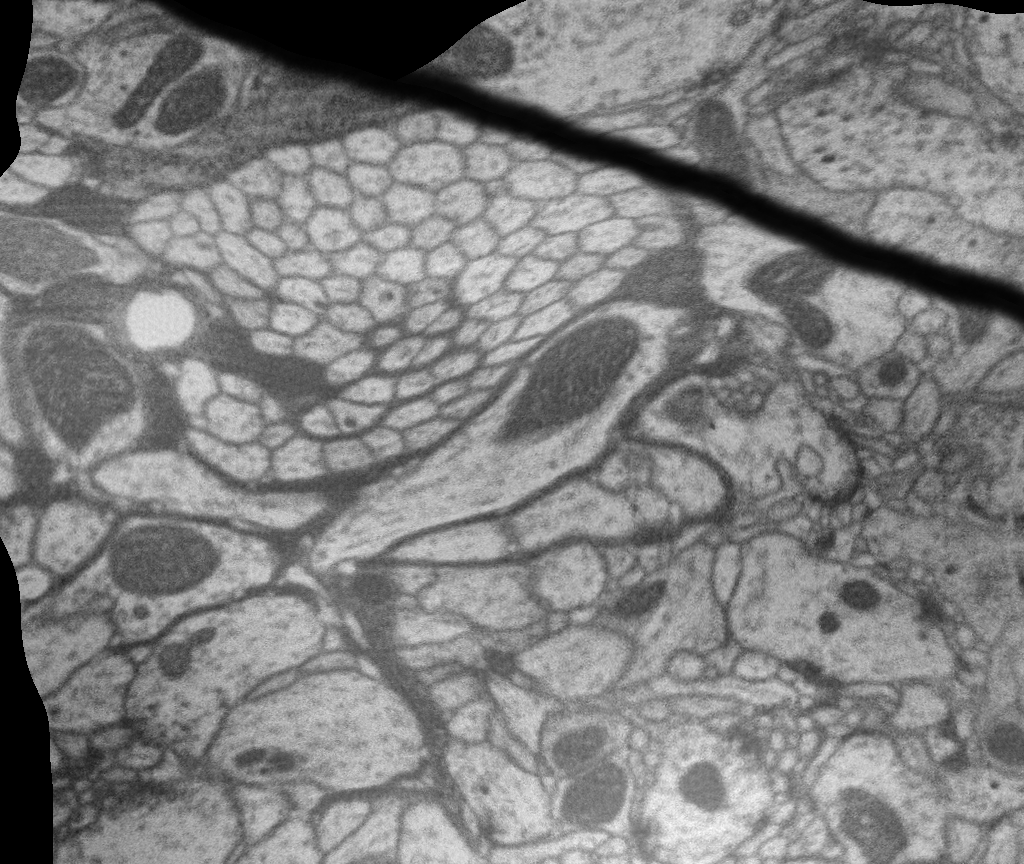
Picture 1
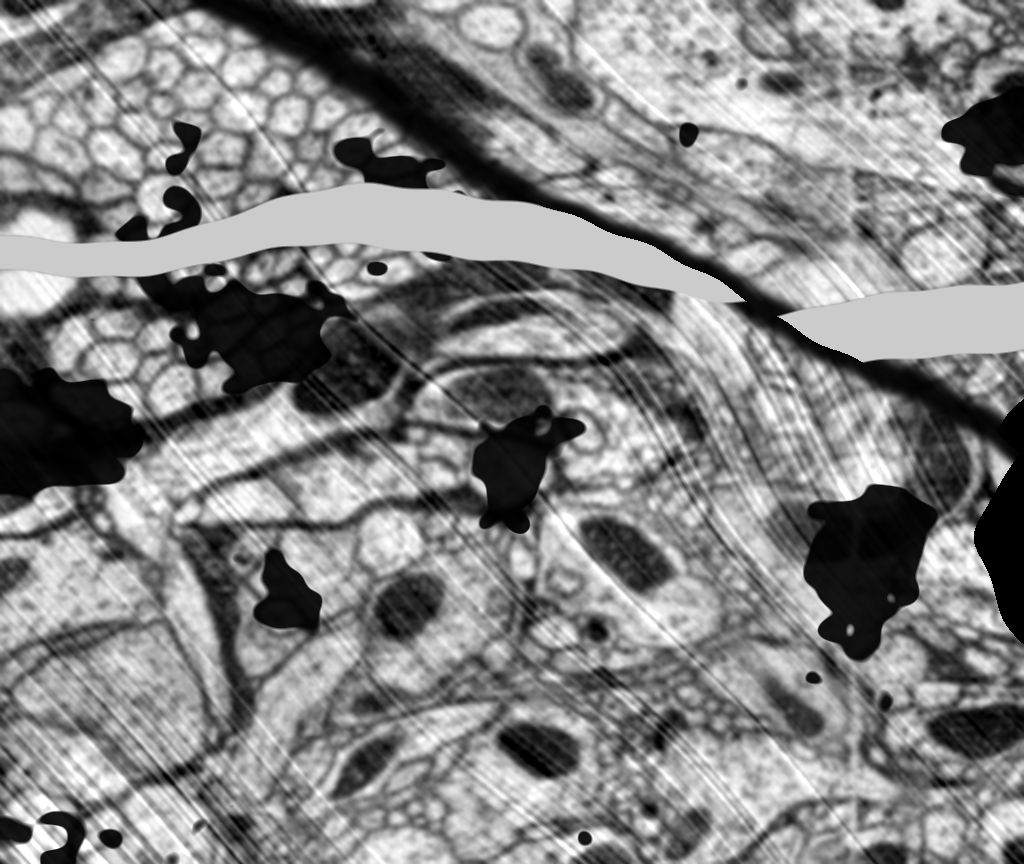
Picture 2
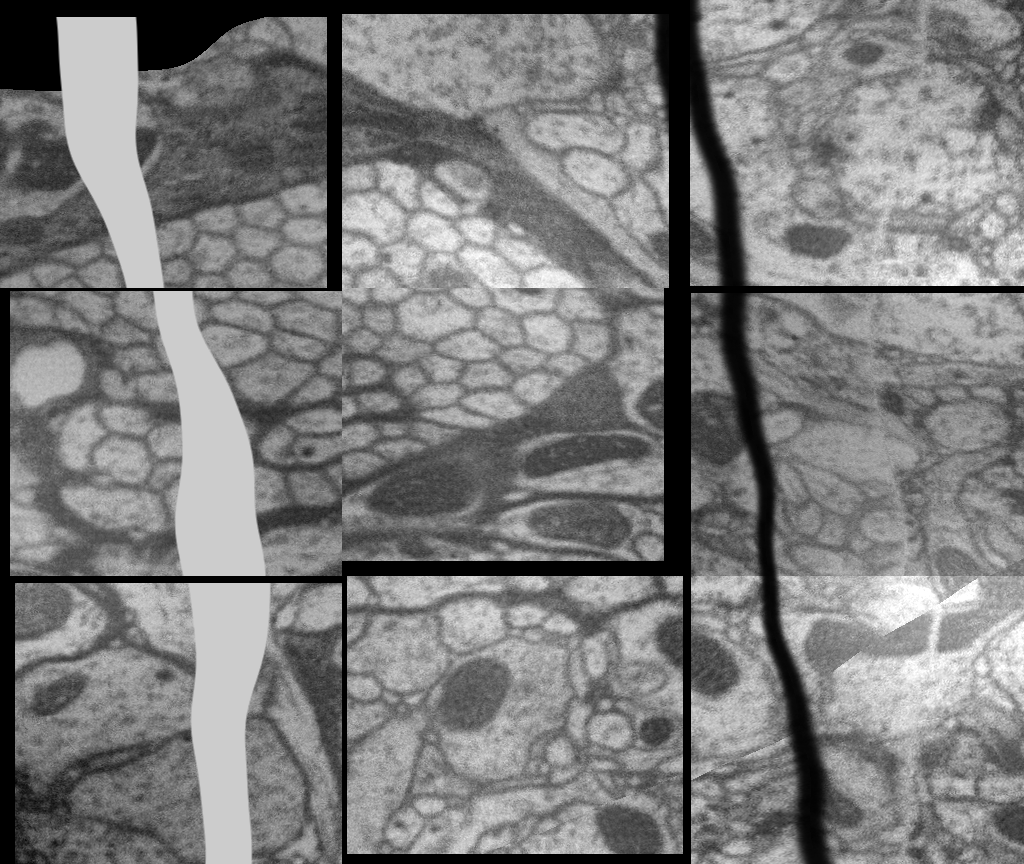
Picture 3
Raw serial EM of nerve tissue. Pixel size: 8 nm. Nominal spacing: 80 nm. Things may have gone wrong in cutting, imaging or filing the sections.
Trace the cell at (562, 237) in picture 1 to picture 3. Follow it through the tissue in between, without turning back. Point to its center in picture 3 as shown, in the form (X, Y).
(504, 328)

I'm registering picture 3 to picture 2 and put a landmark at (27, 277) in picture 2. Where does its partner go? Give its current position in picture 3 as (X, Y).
(29, 368)

